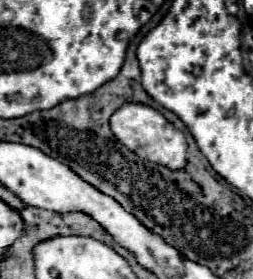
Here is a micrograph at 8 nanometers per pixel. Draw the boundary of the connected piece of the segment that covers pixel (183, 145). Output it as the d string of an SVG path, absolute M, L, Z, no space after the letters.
M123 104L113 116L111 116L111 128L113 134L137 156L143 160L167 166L169 170L181 170L187 164L187 140L181 130L177 130L163 114L157 110L143 106L143 104Z

